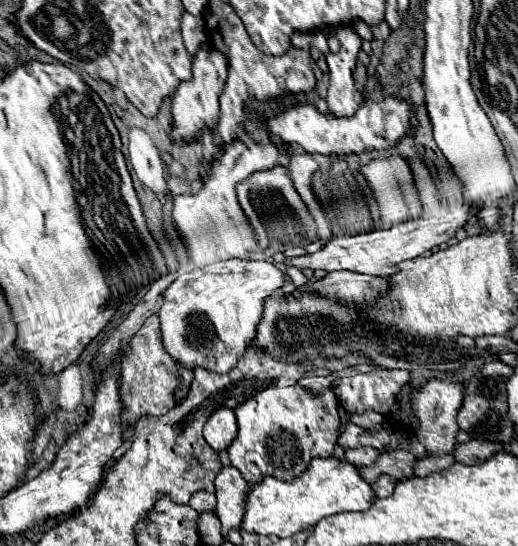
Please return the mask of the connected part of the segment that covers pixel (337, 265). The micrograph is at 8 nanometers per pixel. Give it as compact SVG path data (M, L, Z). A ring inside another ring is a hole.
M460 205L456 209L446 209L444 213L438 215L430 215L430 217L418 217L412 221L404 221L398 223L390 229L384 231L372 231L372 233L364 233L364 235L344 235L344 237L336 237L330 239L324 249L320 249L318 253L312 255L304 255L304 257L292 257L286 259L286 265L294 265L298 269L310 267L314 271L356 271L356 273L368 273L368 275L394 275L398 273L398 263L406 261L406 259L414 259L418 255L422 255L424 251L430 251L442 243L446 243L448 239L452 239L456 235L456 231L460 227L464 227L468 223L472 205Z

